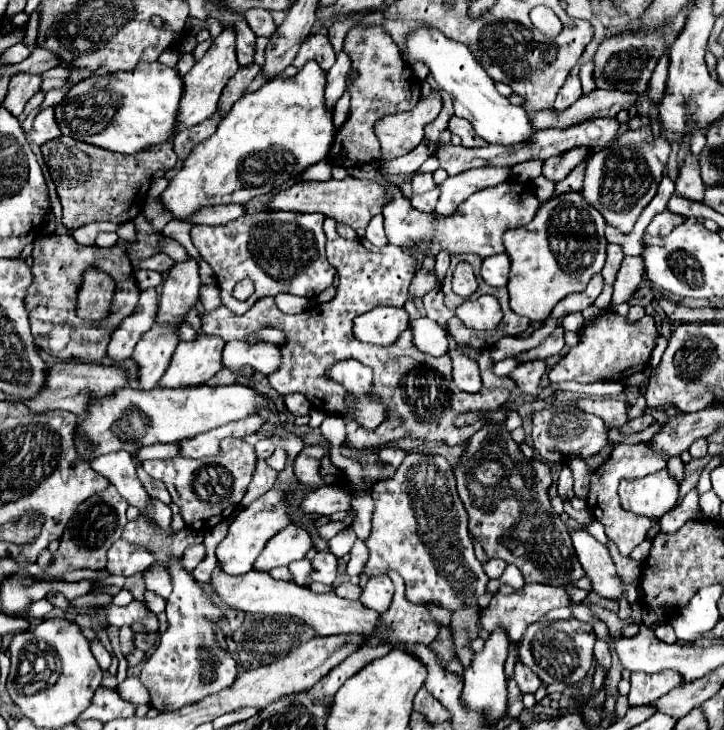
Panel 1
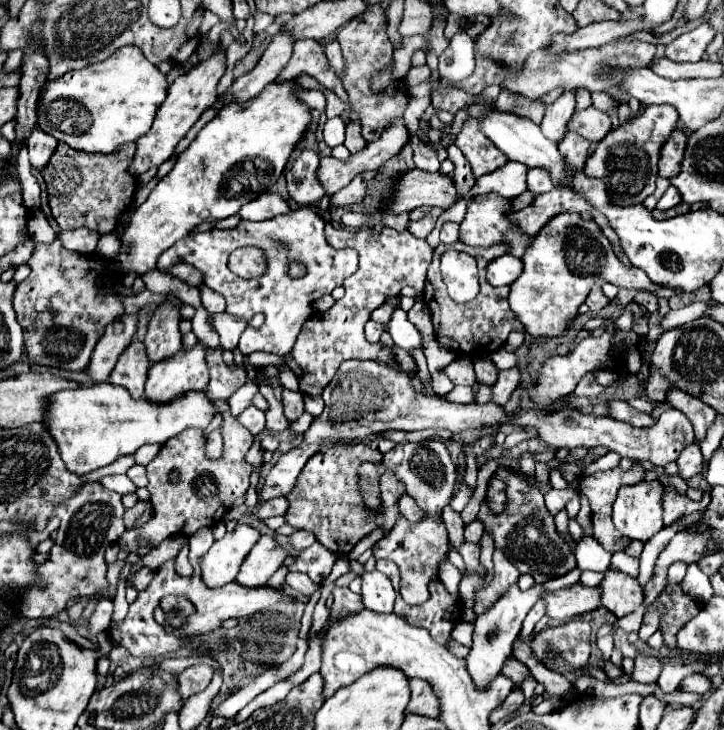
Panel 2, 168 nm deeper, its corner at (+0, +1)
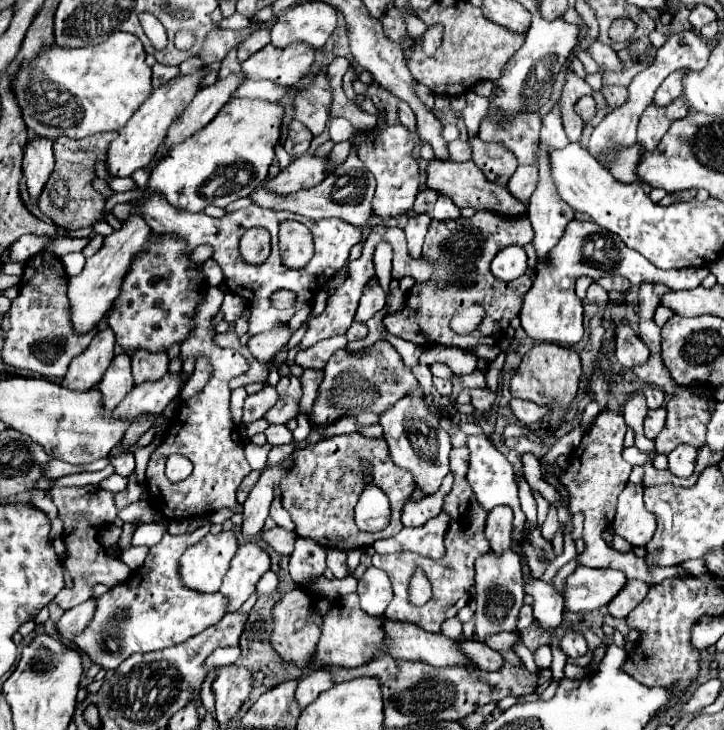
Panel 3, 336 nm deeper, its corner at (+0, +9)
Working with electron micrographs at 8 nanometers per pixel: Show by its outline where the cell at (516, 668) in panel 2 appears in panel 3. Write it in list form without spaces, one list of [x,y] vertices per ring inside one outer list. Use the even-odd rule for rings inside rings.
[[[457,639],[459,641],[459,649],[461,653],[471,659],[479,669],[483,671],[497,671],[503,665],[503,657],[489,649],[487,645],[475,641],[475,639]]]

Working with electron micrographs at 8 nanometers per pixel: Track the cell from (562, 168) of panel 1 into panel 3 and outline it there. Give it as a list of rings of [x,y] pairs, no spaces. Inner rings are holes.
[[[537,163],[533,165],[527,165],[527,167],[517,167],[517,171],[513,173],[513,177],[509,179],[507,183],[507,189],[513,197],[517,197],[519,201],[527,203],[531,193],[535,191],[535,185],[537,185],[537,173],[539,173],[539,167]]]

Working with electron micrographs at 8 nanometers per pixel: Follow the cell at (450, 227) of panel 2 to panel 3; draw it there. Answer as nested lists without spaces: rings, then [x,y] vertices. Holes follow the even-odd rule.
[[[439,195],[432,215],[434,219],[440,221],[456,219],[461,217],[461,208],[457,207],[449,197]]]

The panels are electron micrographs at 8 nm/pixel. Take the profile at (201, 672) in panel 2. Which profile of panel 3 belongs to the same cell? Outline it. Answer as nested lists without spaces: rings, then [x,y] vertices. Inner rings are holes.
[[[221,647],[209,655],[209,659],[205,661],[205,667],[215,669],[217,665],[233,665],[237,661],[237,657],[239,657],[239,647]]]

